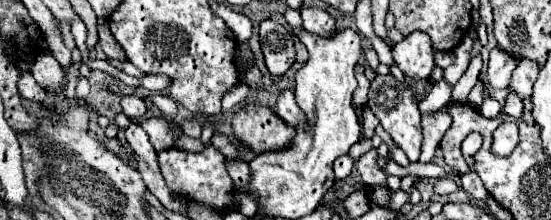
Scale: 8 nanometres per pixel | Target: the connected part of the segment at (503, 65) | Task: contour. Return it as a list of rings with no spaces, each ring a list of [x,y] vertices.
[[[498,46],[490,50],[490,60],[488,60],[488,82],[492,88],[502,90],[508,88],[510,78],[512,78],[512,70],[516,68],[518,60],[514,56],[508,56],[508,52],[500,50]]]

